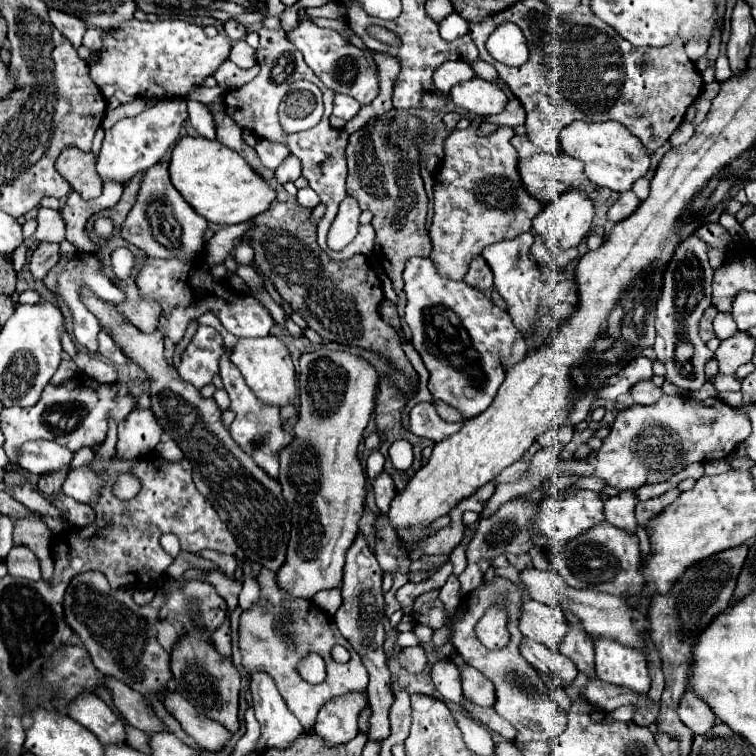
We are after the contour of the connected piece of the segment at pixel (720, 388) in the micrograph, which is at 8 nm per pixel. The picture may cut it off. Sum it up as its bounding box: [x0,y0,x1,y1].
[711,373,739,393]

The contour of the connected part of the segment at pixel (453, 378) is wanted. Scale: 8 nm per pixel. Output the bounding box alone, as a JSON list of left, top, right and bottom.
[403,257,527,421]

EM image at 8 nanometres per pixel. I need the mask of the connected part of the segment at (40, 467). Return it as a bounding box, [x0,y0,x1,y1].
[19,441,75,475]

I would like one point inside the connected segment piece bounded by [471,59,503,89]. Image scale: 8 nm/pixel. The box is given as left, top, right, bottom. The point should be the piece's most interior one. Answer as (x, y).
(484, 70)

